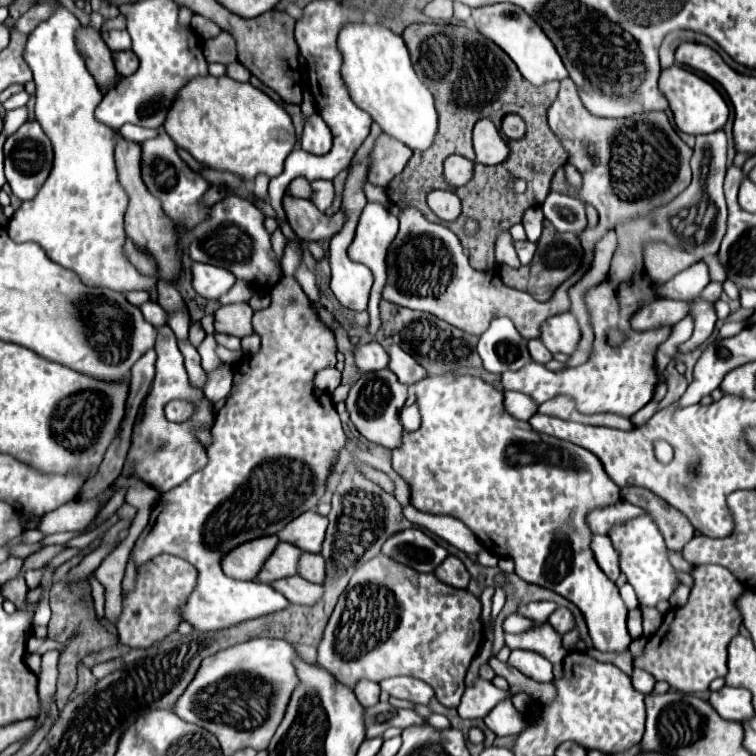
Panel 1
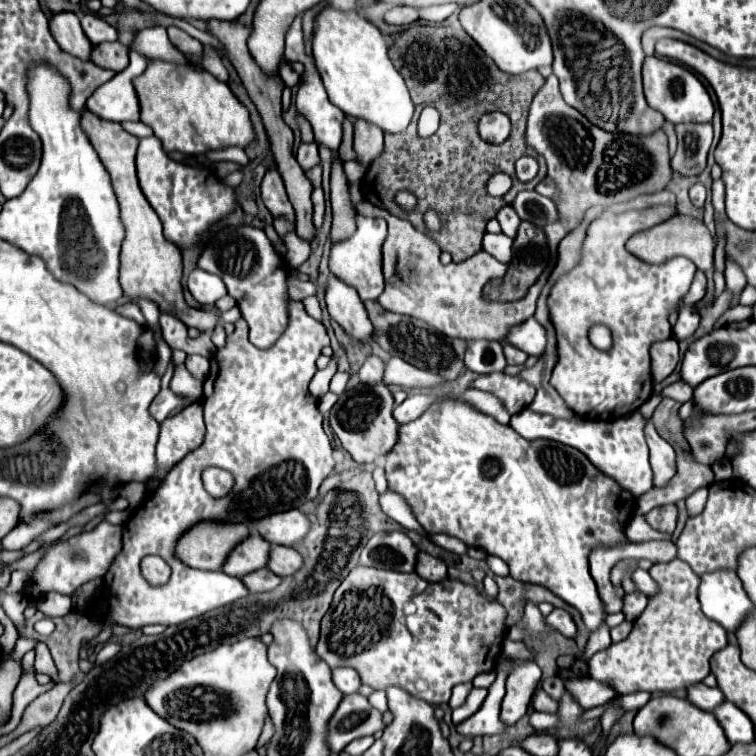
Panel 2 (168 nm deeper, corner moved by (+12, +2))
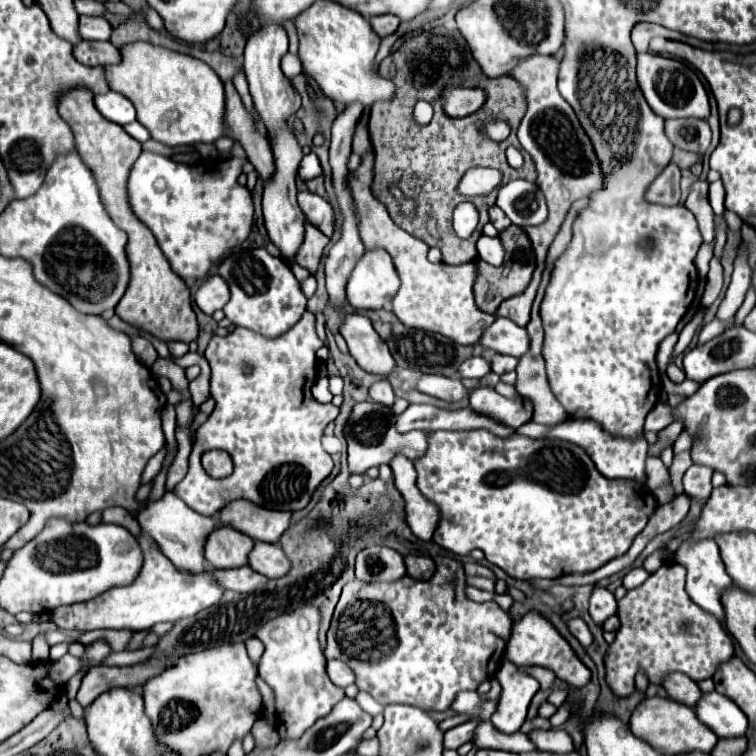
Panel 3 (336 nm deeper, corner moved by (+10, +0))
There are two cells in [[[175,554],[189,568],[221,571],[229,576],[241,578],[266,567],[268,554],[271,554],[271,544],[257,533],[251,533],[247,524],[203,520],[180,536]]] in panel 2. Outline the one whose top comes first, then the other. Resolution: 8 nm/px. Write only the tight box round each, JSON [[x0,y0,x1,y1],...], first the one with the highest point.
[[175,520,248,571],[221,533,271,576]]

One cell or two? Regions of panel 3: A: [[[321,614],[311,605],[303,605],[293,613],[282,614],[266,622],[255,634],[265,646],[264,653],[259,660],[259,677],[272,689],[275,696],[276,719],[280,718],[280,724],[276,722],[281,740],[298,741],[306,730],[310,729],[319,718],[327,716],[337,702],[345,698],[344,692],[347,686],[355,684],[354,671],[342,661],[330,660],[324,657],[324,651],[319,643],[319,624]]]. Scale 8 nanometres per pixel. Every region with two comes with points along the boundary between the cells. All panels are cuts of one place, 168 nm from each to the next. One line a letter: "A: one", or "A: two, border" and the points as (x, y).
A: two, border (327, 661), (325, 663), (327, 676), (332, 682), (343, 689)

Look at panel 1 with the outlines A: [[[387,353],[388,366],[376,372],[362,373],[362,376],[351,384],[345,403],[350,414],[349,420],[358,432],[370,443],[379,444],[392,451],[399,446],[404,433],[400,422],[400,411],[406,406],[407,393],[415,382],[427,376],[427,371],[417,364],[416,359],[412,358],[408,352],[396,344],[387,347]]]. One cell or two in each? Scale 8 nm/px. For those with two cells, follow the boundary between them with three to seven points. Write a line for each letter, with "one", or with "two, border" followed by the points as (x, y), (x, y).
A: two, border (387, 366), (398, 378), (410, 388)

